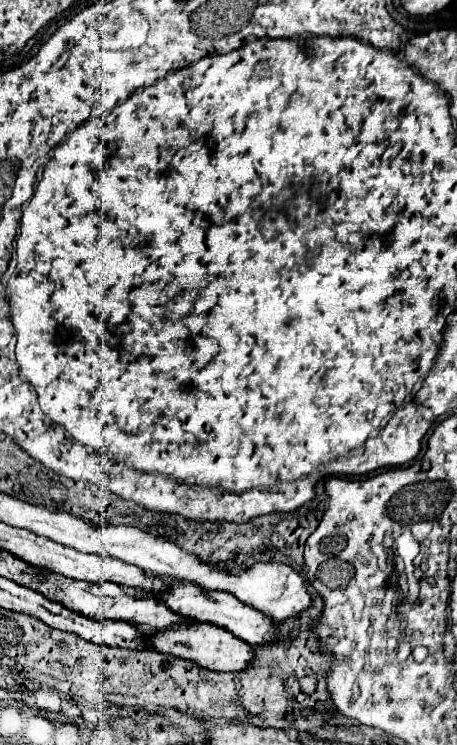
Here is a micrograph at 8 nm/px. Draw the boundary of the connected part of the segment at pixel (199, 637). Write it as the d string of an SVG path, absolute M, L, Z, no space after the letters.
M190 623L186 627L156 633L156 635L152 635L152 639L148 639L148 643L156 651L170 653L170 655L176 655L182 659L190 659L190 661L194 661L200 667L210 669L210 671L244 671L250 665L252 651L254 651L252 645L248 645L246 641L234 637L226 629L210 625L210 623Z

